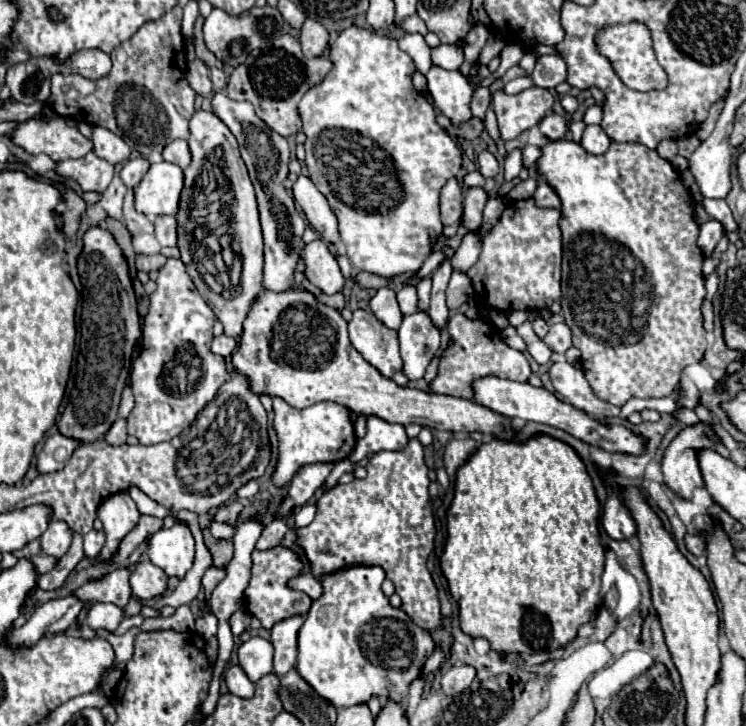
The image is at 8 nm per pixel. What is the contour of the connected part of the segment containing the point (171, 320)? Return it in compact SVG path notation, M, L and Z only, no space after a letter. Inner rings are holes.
M168 258L166 264L158 270L158 288L150 294L150 310L144 316L142 324L142 352L132 364L130 372L130 388L134 392L134 408L128 416L128 434L136 436L140 444L152 446L158 442L172 440L182 430L186 430L196 414L216 396L216 390L230 380L226 370L226 360L222 356L212 354L210 340L214 338L214 312L198 294L192 278L186 274L186 266L182 260ZM186 346L194 346L194 354L200 358L200 378L196 388L190 392L176 392L162 374L170 360L174 360L176 352Z

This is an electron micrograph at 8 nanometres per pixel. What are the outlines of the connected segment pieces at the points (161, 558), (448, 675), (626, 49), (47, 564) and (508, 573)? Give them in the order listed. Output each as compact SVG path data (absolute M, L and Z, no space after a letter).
M184 524L162 528L150 536L148 556L152 564L162 568L168 576L184 578L194 560L194 538Z
M456 664L456 666L452 666L452 668L450 668L448 672L444 672L444 676L442 676L442 682L440 682L442 694L444 694L444 696L456 696L458 692L466 690L466 688L472 684L474 676L476 676L476 670L474 670L472 666L466 666L466 664Z
M630 22L630 24L616 24L616 26L610 26L610 28L604 28L598 36L598 46L600 46L600 52L612 62L616 74L622 78L622 82L628 88L640 90L640 92L664 90L666 88L668 76L656 60L650 30L644 24Z
M40 552L40 554L32 556L32 562L34 562L38 574L44 574L44 572L50 572L50 570L58 564L58 558L54 558L54 556L46 556L44 552Z
M540 434L532 440L528 440L526 444L494 438L492 442L478 448L478 452L472 454L470 460L464 466L460 466L460 470L456 474L456 496L454 496L450 512L446 516L448 540L446 540L444 552L440 556L440 566L448 580L448 590L460 608L462 632L472 638L478 638L478 636L486 638L490 642L490 648L500 654L528 654L530 656L534 652L554 652L558 648L564 648L568 642L572 642L578 634L578 628L584 622L590 622L594 618L594 614L602 602L600 580L602 580L602 572L604 572L604 546L600 542L598 520L600 520L600 504L594 494L592 480L586 472L584 462L578 458L574 448L570 448L568 444L564 444L552 436Z

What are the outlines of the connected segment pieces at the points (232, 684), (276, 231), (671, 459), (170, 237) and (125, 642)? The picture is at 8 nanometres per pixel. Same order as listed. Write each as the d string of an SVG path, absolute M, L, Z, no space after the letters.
M232 664L226 668L226 686L232 694L236 694L240 698L250 698L250 696L254 696L254 690L256 690L238 664Z
M214 92L212 112L230 128L230 132L240 142L240 154L250 172L250 180L256 190L260 222L264 232L264 288L270 292L286 292L294 286L294 272L298 264L298 254L302 254L304 242L302 234L306 228L304 216L296 210L294 198L286 192L284 180L288 176L290 146L284 136L270 130L254 112L250 102L230 100L224 92Z
M696 424L684 428L662 456L664 484L682 500L690 500L694 488L704 486L698 470L698 448L712 448L718 442L716 434L706 424Z
M158 216L154 222L154 236L160 246L176 246L176 218Z
M102 628L96 630L96 634L98 634L100 638L104 638L106 642L112 644L114 654L116 654L116 666L118 666L120 670L124 670L124 664L132 658L132 644L134 644L134 638L136 638L138 632L140 632L138 628L130 628L126 634L116 636L114 632L108 632L108 630L102 630Z

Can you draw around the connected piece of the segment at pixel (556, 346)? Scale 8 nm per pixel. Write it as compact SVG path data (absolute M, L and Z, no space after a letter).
M562 322L562 324L552 324L548 334L542 338L546 342L546 346L552 350L552 352L558 352L558 354L564 354L570 346L572 346L572 334L570 334L570 328Z

